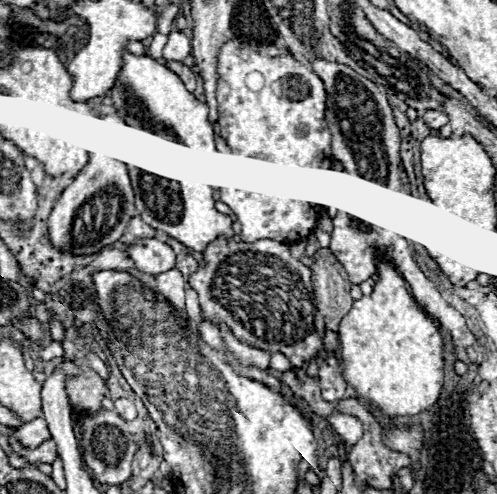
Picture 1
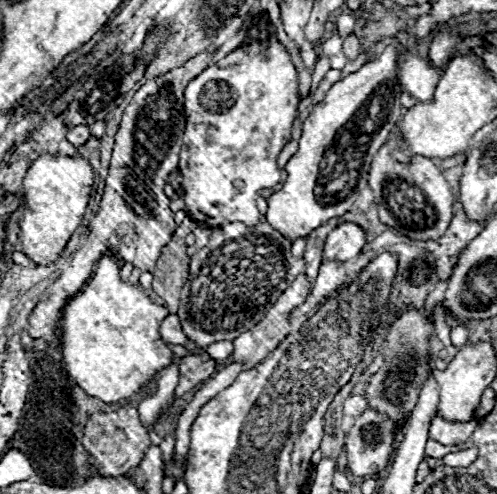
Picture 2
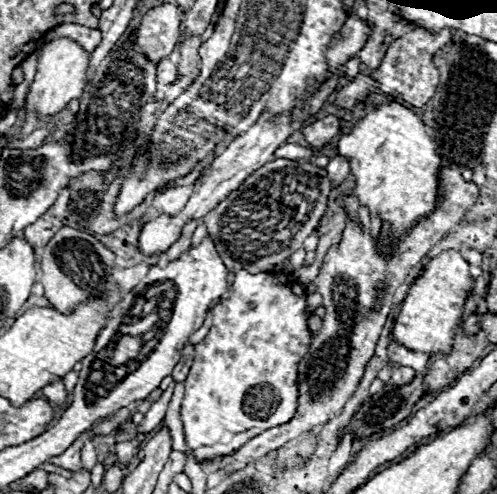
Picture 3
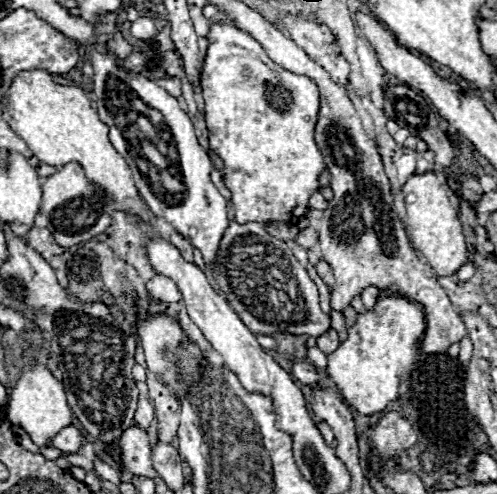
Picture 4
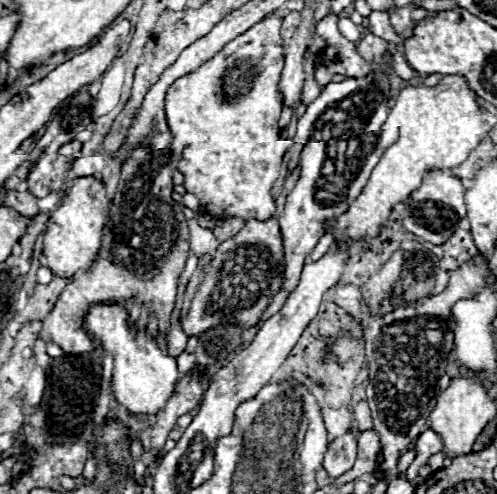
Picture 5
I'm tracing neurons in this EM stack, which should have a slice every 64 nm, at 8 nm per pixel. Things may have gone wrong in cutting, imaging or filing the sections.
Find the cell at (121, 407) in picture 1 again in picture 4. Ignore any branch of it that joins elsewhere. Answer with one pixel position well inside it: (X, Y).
(144, 414)

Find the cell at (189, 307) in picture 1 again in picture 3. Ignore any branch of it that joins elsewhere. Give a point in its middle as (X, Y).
(181, 244)

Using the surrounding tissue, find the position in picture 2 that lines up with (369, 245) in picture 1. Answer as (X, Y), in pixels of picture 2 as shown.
(131, 224)

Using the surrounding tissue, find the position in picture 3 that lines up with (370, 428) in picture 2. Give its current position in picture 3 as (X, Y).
(151, 52)

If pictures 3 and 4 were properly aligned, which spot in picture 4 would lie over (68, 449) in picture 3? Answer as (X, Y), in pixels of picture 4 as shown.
(94, 24)

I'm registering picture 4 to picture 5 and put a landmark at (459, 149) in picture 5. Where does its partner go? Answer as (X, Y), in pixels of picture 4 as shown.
(46, 150)

